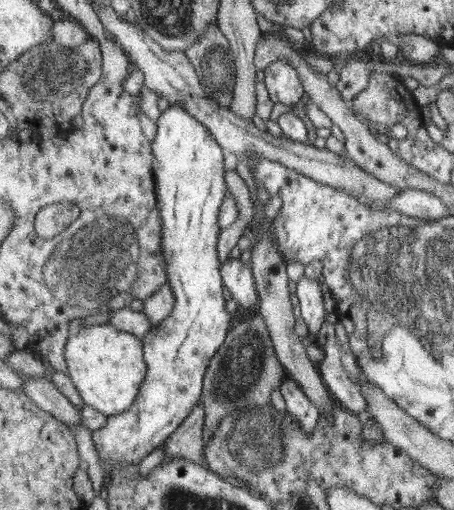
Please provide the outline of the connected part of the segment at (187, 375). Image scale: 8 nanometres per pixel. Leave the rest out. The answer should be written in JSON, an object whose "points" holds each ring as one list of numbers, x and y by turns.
{"points":[[173,103,161,113,157,121,155,140,151,142,154,153,154,181,157,183,158,209,162,215,162,252,166,258,167,286,175,296,175,307,171,315,159,325,151,328,142,342,145,345,145,361,149,367,142,382,137,401,125,412,109,416,102,429,92,432,92,440,103,461,106,472,125,465,139,464,145,456,165,442,177,427,201,402,202,386,206,370,229,333,231,318,225,310,223,284,219,276,217,258,217,236,219,236,219,209,227,194,223,152,210,130,198,118,181,105]]}

